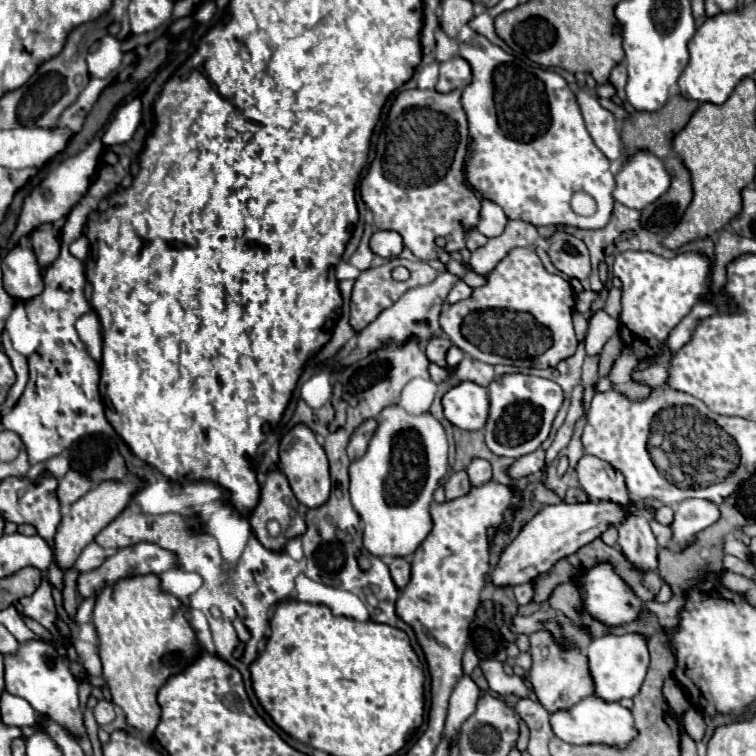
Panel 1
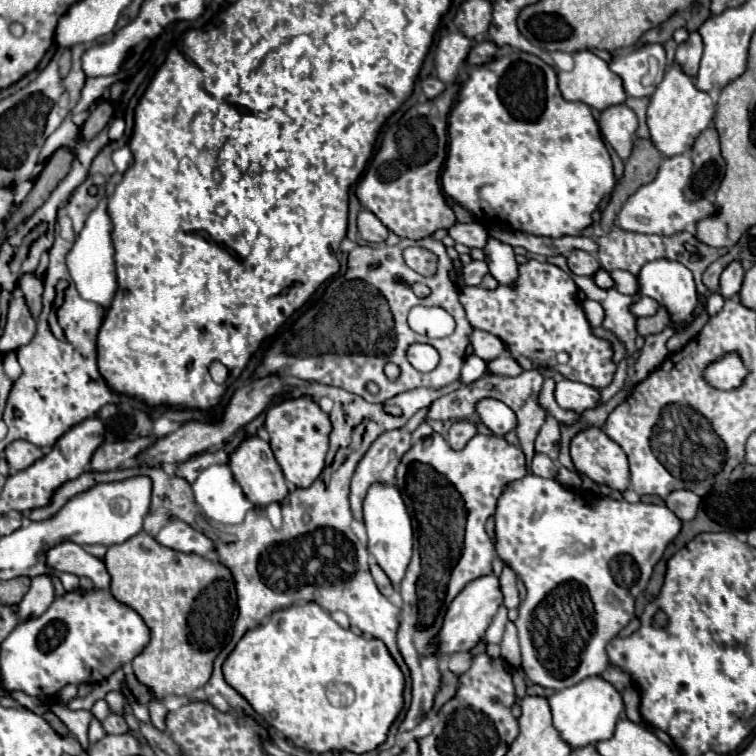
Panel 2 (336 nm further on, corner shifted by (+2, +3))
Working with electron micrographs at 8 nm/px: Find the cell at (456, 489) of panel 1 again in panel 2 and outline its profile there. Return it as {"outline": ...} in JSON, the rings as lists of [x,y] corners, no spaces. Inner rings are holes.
{"outline":[[[456,422],[456,424],[450,426],[450,432],[448,432],[448,444],[450,444],[452,450],[462,450],[474,434],[476,434],[474,424],[468,424],[468,422]]]}

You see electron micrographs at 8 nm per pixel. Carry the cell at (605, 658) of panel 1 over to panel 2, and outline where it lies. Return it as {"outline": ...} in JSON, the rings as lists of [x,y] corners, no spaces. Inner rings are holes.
{"outline":[[[590,676],[570,688],[558,690],[548,698],[548,702],[552,708],[554,726],[572,748],[594,744],[598,740],[608,740],[614,734],[620,712],[624,710],[622,694],[602,676]]]}

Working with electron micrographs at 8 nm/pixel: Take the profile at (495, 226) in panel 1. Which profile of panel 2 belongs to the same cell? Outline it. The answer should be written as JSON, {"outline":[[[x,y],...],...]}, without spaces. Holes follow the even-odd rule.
{"outline":[[[488,238],[484,246],[486,262],[490,268],[490,274],[500,284],[510,284],[518,276],[518,262],[514,258],[514,248],[506,242],[500,242],[496,238]]]}

